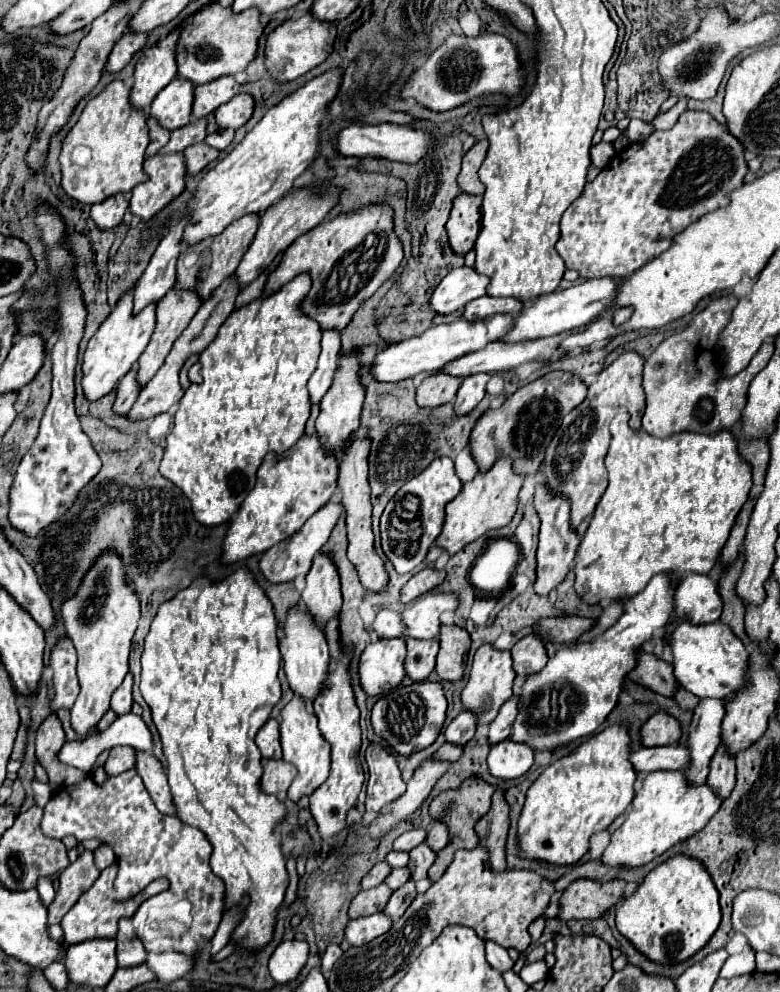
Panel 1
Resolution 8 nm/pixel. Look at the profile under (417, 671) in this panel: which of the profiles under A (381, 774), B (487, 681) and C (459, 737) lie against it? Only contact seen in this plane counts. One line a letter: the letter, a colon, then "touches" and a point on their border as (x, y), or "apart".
A: apart
B: apart
C: apart

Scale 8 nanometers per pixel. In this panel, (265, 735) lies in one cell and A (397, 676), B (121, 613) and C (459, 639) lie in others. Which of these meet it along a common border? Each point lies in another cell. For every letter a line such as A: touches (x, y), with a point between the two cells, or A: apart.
A: apart
B: apart
C: apart

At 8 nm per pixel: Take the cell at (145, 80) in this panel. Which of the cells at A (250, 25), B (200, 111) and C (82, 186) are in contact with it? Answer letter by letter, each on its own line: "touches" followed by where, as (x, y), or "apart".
A: touches (175, 52)
B: apart
C: touches (132, 104)

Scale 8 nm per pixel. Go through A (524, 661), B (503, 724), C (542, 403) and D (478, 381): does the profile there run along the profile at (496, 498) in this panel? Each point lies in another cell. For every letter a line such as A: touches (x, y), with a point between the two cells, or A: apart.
A: apart
B: apart
C: touches (512, 465)
D: apart

